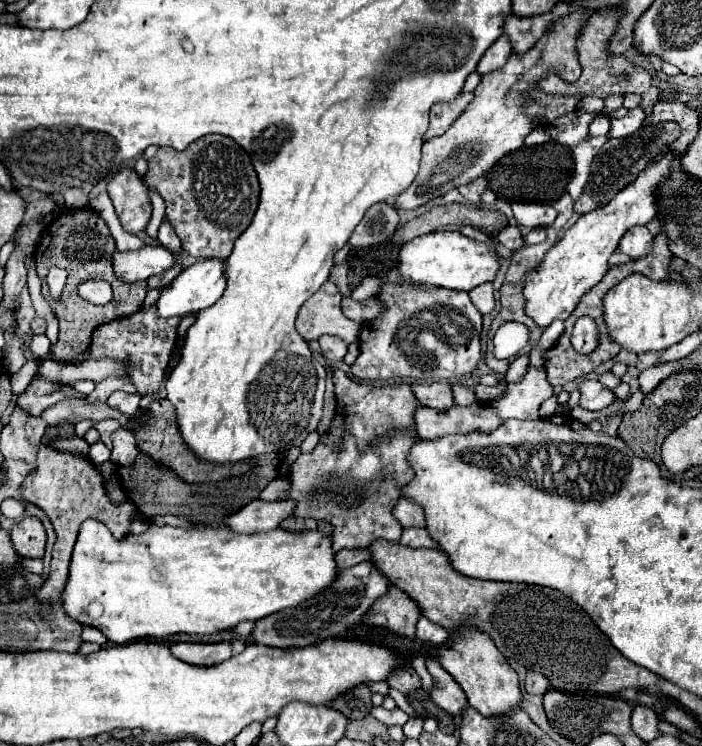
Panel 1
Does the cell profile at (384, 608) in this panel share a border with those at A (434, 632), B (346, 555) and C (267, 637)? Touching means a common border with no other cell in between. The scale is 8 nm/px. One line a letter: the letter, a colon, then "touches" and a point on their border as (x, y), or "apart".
A: touches (416, 625)
B: apart
C: touches (371, 604)

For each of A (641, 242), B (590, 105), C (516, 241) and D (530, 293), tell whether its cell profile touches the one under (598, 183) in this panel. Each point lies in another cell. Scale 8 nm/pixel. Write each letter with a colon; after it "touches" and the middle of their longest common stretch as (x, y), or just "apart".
A: apart
B: apart
C: apart
D: touches (618, 191)

